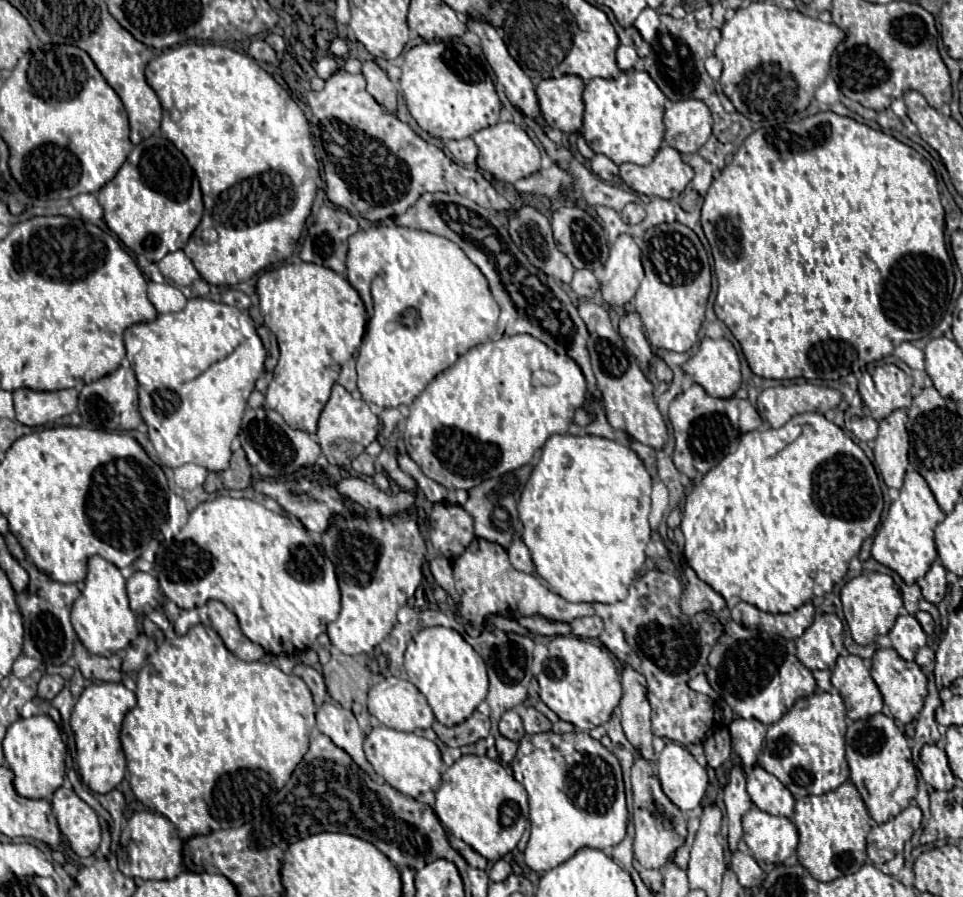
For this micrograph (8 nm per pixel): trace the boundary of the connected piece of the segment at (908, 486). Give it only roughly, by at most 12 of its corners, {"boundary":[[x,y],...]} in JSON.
{"boundary":[[917,471],[905,475],[871,547],[907,585],[937,559],[945,513]]}

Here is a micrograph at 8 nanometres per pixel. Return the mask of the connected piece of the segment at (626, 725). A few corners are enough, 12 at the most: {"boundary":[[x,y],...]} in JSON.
{"boundary":[[623,665],[621,725],[641,757],[653,761],[647,683]]}

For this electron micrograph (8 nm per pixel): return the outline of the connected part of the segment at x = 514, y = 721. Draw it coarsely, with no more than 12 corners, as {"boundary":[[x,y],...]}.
{"boundary":[[507,711],[499,721],[499,731],[511,741],[525,735],[521,717]]}

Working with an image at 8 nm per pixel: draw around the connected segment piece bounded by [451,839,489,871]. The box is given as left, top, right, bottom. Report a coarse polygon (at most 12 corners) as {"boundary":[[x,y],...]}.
{"boundary":[[451,839],[455,847],[465,861],[473,867],[483,867],[485,871],[489,867],[487,859],[483,861],[469,845]]}

